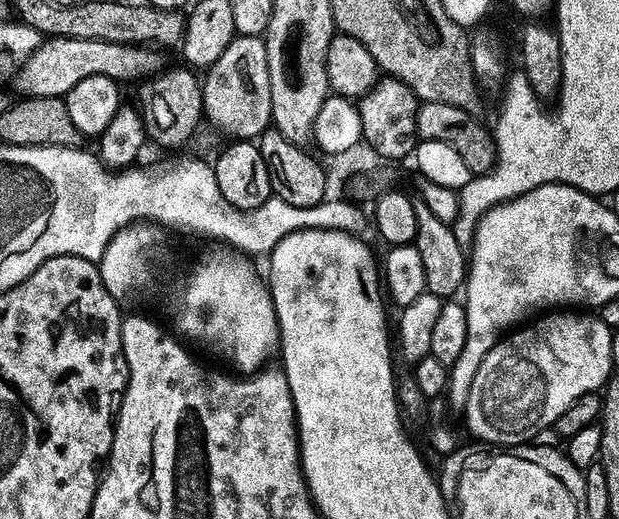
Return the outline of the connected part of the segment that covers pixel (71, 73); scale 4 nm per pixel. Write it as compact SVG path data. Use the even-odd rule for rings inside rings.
M47 39L41 48L37 48L28 58L28 62L18 73L16 85L23 97L40 99L65 98L76 89L80 82L93 75L103 75L117 82L136 80L143 82L157 76L167 67L161 51L150 46L136 44L109 44L107 41L80 41Z

